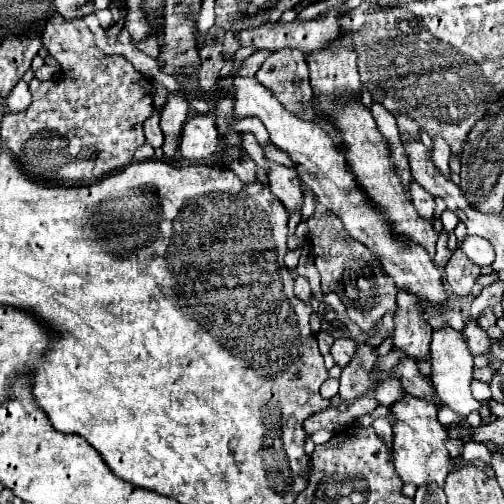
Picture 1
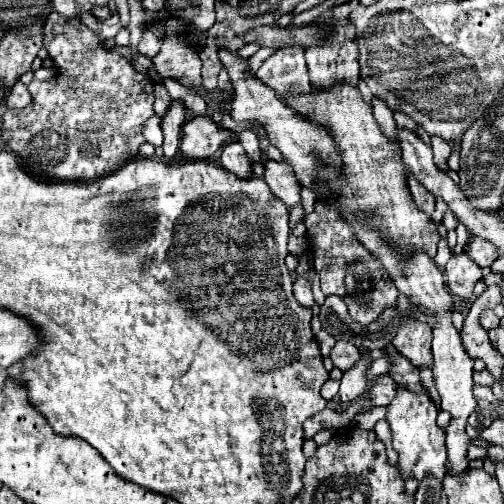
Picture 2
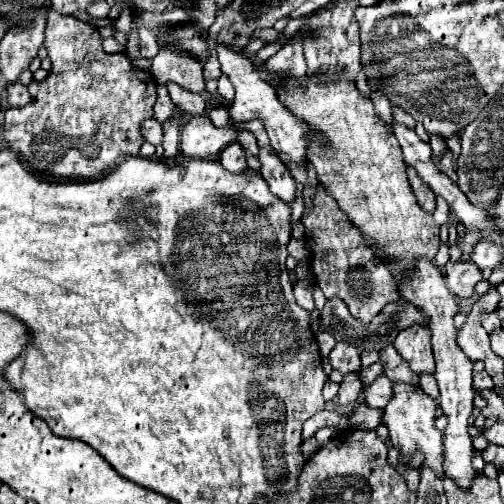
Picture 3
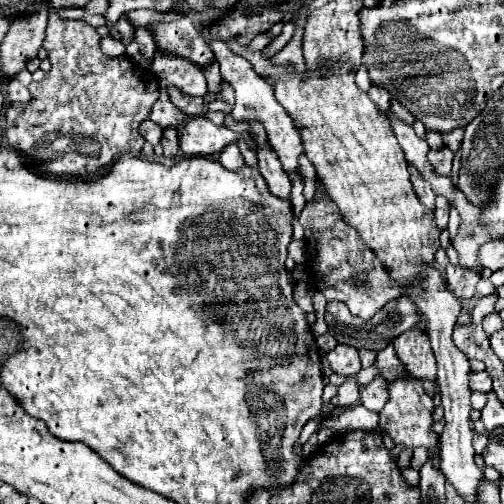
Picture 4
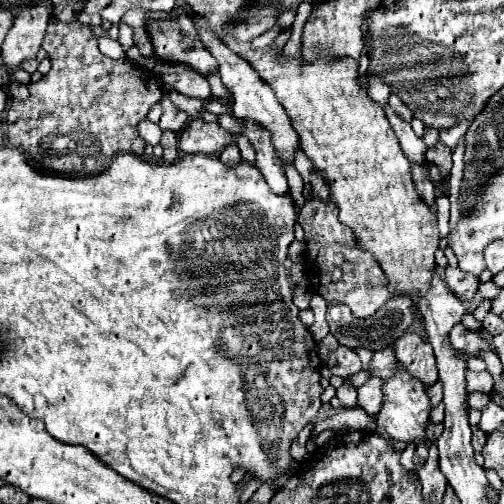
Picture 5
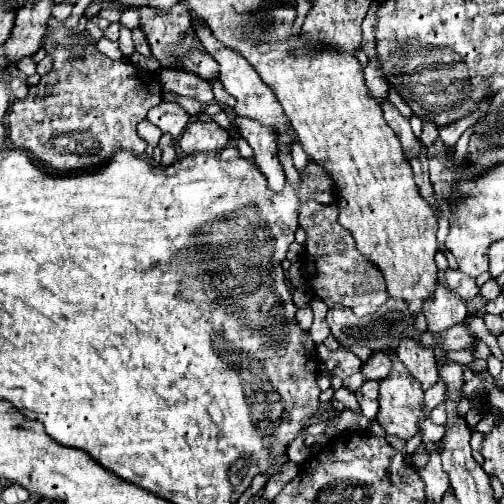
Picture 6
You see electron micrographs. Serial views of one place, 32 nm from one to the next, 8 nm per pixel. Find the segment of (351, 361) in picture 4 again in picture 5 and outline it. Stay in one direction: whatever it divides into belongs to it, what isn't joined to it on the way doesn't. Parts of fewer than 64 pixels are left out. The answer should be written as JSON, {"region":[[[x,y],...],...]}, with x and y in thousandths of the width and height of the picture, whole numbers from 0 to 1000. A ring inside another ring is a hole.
{"region":[[[671,687],[667,694],[659,694],[651,702],[651,730],[663,746],[675,746],[675,750],[690,750],[706,738],[718,734],[718,722],[714,722],[714,710],[710,702],[698,694],[698,690],[683,690],[683,687]]]}

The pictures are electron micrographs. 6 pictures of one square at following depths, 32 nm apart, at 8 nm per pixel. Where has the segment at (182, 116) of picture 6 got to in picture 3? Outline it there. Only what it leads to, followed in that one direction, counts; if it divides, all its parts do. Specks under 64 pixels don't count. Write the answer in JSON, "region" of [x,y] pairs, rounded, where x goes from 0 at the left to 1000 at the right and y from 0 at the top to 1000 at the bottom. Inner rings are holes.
{"region":[[[313,171],[313,198],[310,198],[310,206],[306,206],[306,226],[302,226],[302,234],[313,238],[317,246],[325,246],[325,242],[333,242],[333,238],[345,230],[345,222],[349,222],[349,210],[341,206],[341,198],[337,198],[337,190],[333,190],[329,171]]]}

